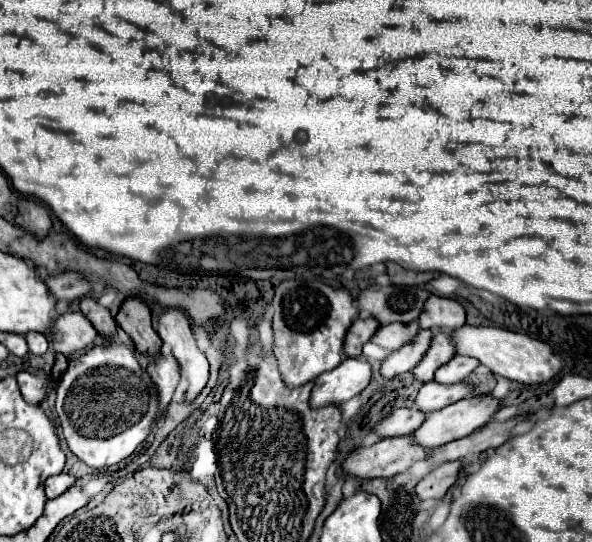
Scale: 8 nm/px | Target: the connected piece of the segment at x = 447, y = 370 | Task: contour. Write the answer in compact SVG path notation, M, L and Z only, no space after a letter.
M454 355L446 365L442 365L436 371L434 381L438 383L460 383L464 381L476 367L480 365L480 361L476 361L474 357L464 357L464 355Z

